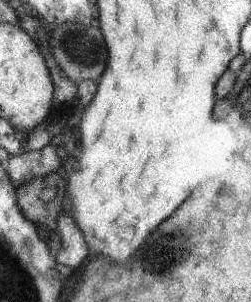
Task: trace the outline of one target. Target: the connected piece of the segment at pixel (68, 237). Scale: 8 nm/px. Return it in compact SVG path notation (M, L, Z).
M65 209L56 220L57 228L55 233L61 239L59 263L69 265L69 267L79 267L87 257L87 245L83 241L81 231L75 227L75 221L67 213L68 211Z

